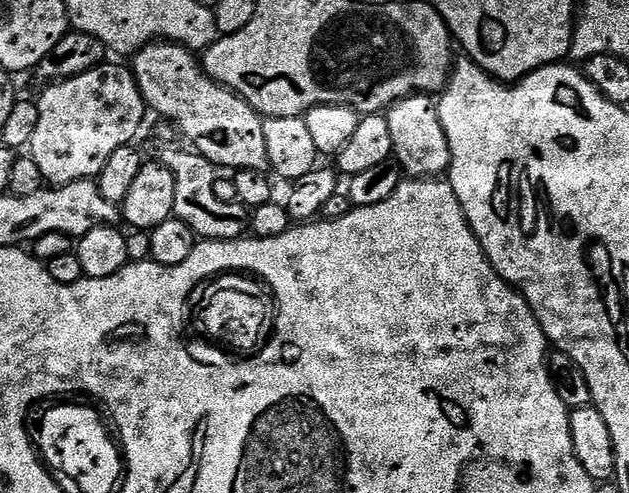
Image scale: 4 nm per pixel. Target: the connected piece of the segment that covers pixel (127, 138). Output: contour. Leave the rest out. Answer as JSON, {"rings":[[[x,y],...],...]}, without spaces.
{"rings":[[[103,64],[80,76],[47,85],[46,91],[37,95],[40,121],[36,123],[36,133],[30,141],[28,156],[36,160],[43,183],[55,187],[97,179],[104,164],[108,164],[108,156],[112,156],[116,148],[131,145],[135,141],[134,137],[137,136],[146,114],[148,115],[148,107],[134,79],[133,69],[126,67],[125,70],[122,66],[110,65]]]}

